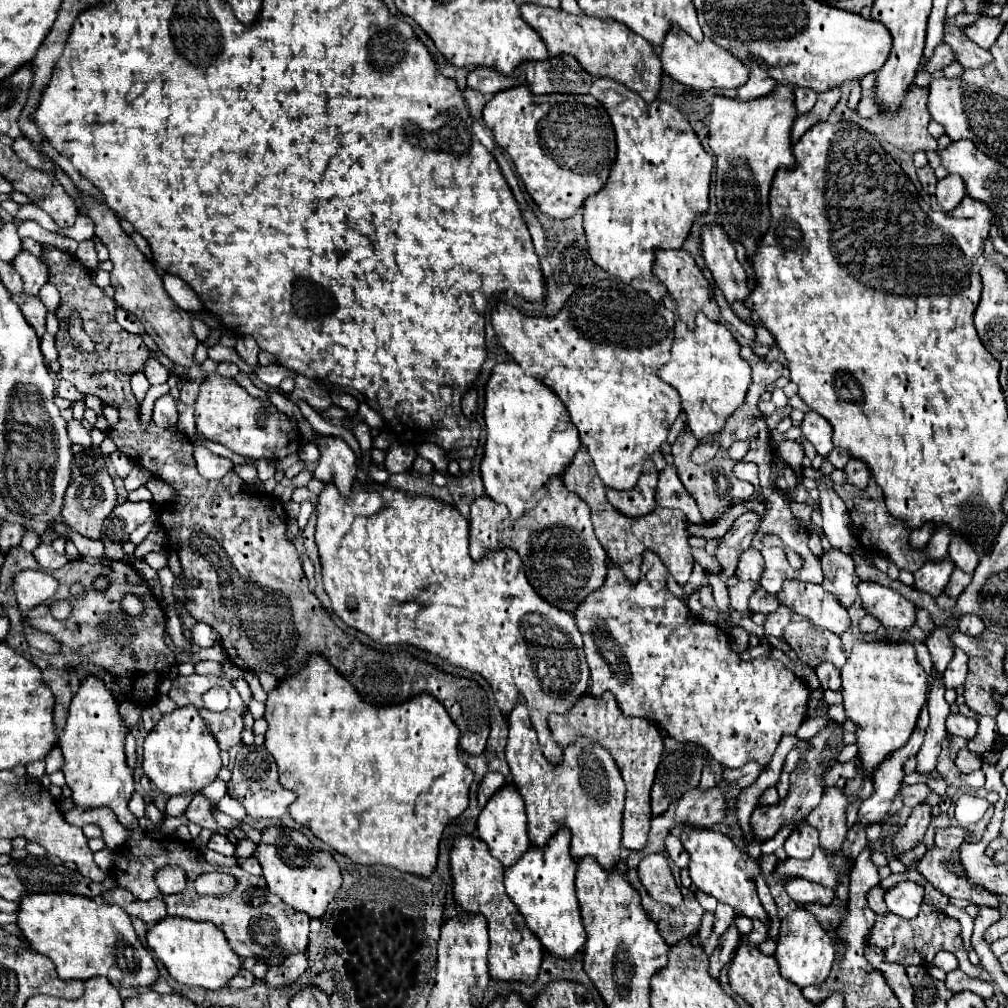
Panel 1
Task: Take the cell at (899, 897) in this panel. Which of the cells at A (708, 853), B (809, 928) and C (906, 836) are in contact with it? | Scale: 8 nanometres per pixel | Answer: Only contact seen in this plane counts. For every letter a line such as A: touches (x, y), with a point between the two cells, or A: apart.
A: apart
B: apart
C: apart

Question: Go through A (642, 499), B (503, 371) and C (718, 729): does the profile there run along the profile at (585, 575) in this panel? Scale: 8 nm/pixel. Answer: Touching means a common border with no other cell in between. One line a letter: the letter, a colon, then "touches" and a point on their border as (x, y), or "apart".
A: apart
B: touches (508, 509)
C: touches (595, 590)

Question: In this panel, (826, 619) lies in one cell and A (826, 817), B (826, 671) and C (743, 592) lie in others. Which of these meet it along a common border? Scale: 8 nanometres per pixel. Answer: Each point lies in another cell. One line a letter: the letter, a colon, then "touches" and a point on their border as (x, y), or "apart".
A: apart
B: apart
C: apart

